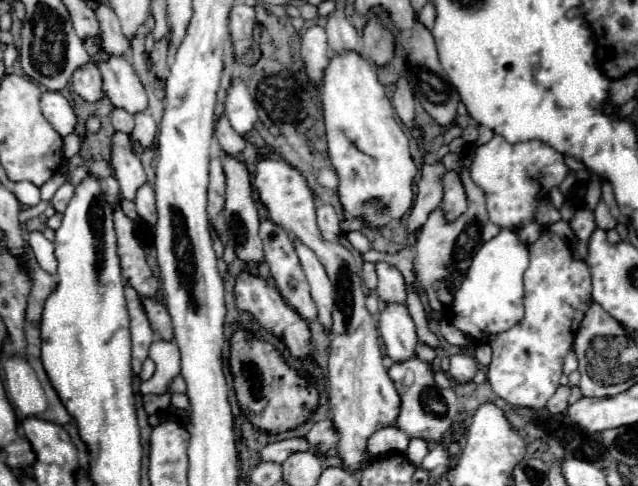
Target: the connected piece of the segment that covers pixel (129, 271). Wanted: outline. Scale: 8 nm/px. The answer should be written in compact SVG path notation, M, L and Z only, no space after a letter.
M115 204L113 220L115 220L117 252L121 260L123 278L141 294L141 298L155 298L159 290L159 280L147 266L145 252L133 234L133 222L123 214L119 204Z

